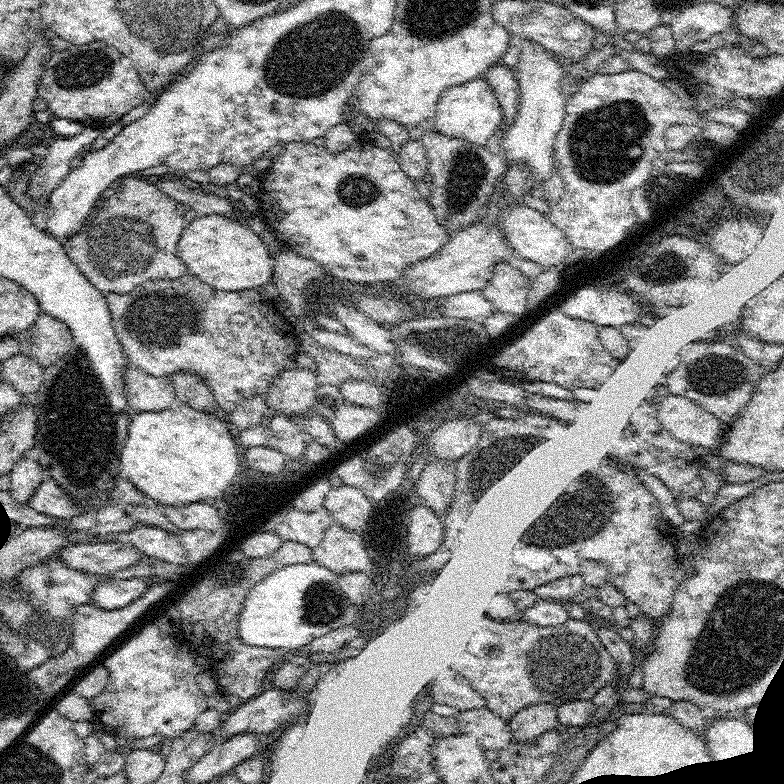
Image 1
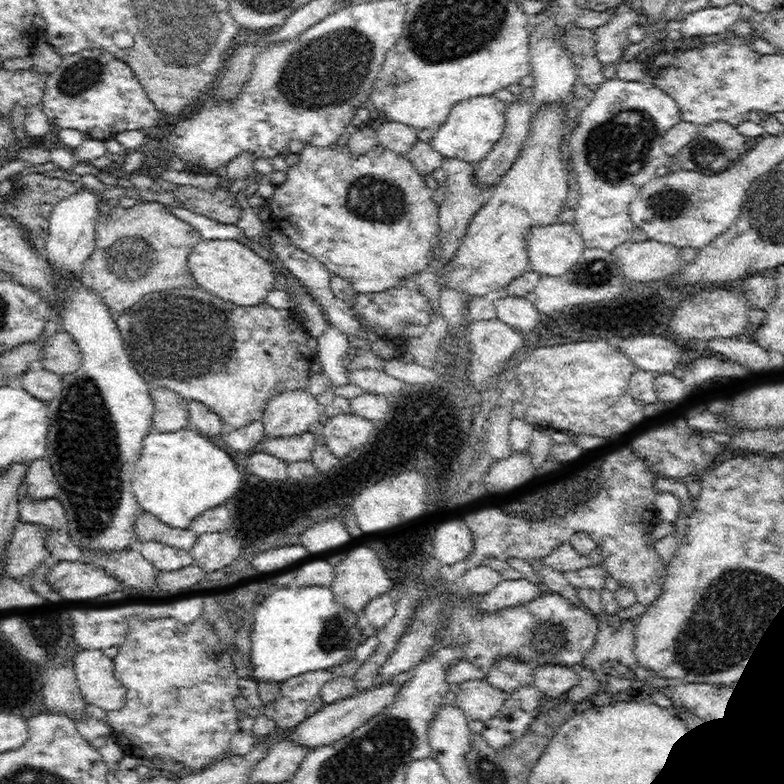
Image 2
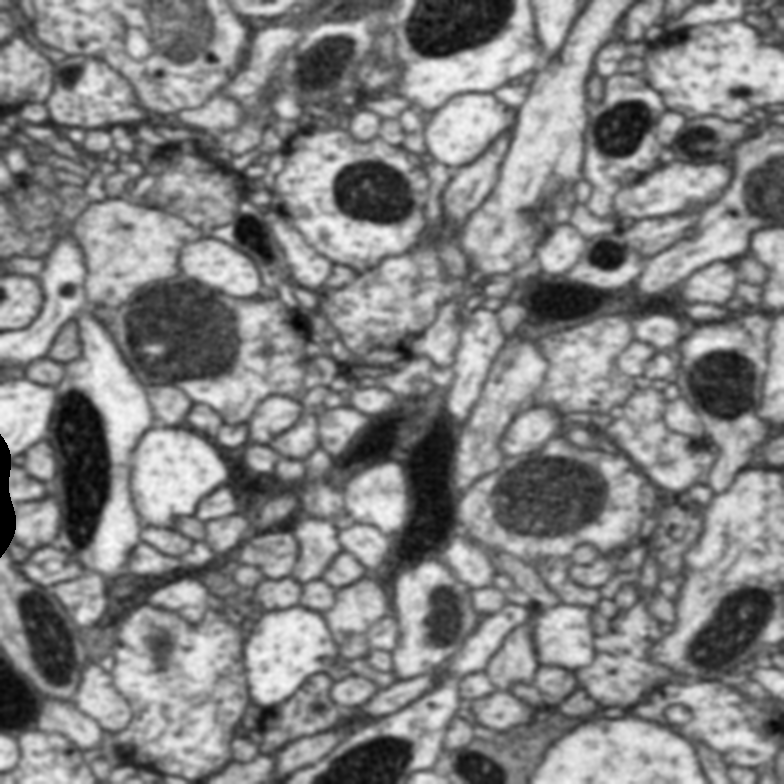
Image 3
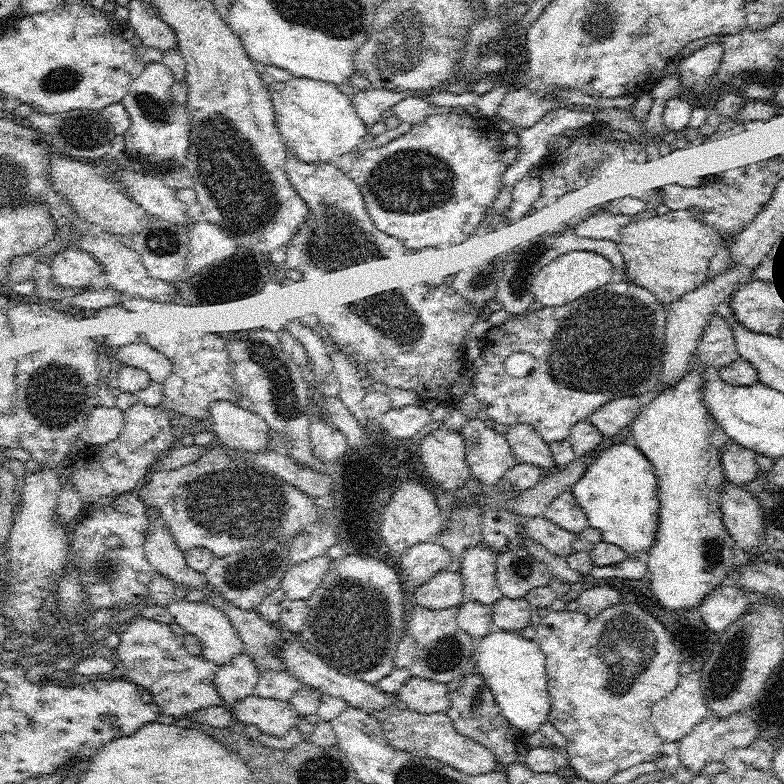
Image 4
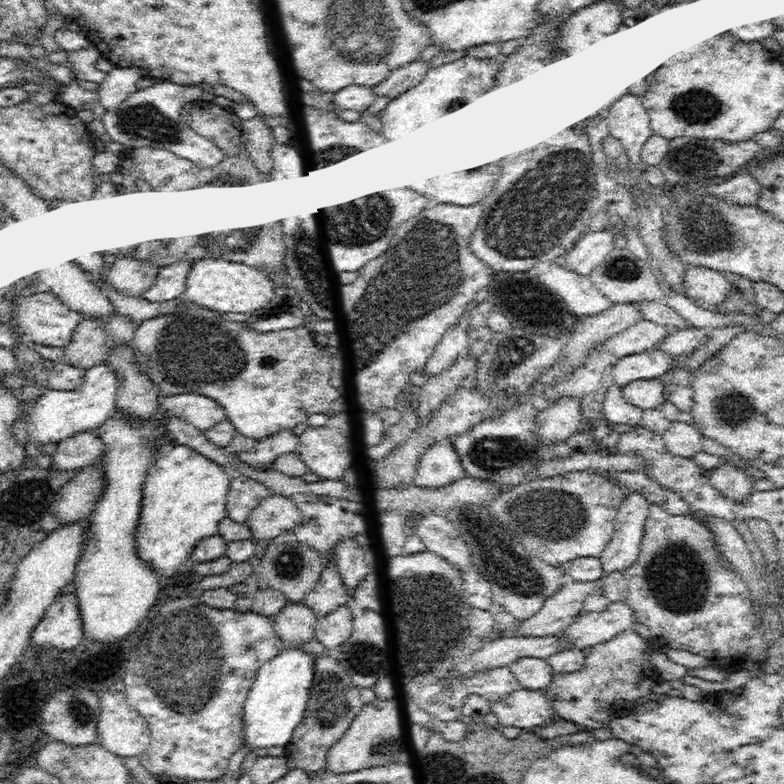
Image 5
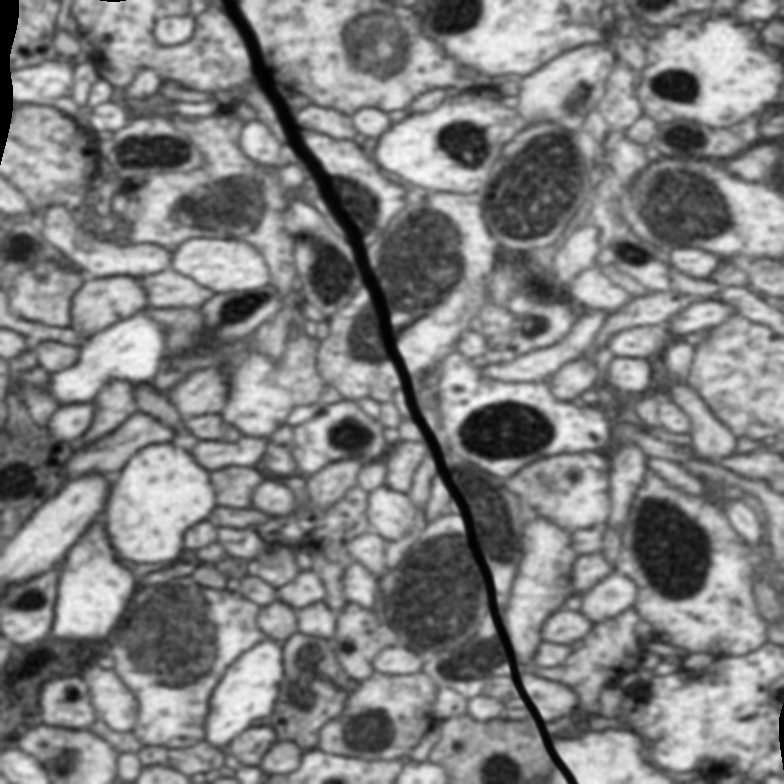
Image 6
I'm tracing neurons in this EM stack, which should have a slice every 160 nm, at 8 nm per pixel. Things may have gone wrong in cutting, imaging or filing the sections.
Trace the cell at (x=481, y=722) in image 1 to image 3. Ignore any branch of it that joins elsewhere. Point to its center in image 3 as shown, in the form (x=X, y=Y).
(x=501, y=711)

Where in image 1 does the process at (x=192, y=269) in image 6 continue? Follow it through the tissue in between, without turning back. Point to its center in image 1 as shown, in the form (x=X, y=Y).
(x=220, y=252)

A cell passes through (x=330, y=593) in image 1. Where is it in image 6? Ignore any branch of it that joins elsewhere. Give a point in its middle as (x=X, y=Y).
(x=249, y=689)

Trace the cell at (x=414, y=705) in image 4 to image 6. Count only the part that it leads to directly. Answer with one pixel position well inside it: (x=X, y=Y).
(x=392, y=661)

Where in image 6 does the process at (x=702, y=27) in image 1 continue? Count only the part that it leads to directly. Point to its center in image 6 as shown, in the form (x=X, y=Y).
(x=762, y=8)

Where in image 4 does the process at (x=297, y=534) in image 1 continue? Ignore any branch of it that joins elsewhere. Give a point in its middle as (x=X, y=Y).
(x=445, y=590)

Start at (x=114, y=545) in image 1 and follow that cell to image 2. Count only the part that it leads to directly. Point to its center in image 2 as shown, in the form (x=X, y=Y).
(x=78, y=582)

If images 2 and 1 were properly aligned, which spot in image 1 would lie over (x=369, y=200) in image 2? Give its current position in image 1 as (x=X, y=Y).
(x=354, y=185)

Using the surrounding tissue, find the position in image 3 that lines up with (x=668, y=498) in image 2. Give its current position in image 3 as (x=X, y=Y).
(x=673, y=515)

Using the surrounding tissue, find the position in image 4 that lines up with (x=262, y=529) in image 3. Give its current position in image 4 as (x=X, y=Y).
(x=525, y=543)

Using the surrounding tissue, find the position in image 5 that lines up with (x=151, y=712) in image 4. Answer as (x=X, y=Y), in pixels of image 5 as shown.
(x=625, y=728)

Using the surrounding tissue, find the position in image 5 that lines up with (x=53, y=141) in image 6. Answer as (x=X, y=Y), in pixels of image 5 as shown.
(x=45, y=118)

